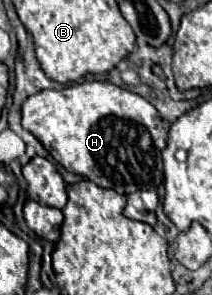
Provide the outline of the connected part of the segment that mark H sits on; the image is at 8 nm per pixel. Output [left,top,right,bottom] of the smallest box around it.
[21,81,167,193]

